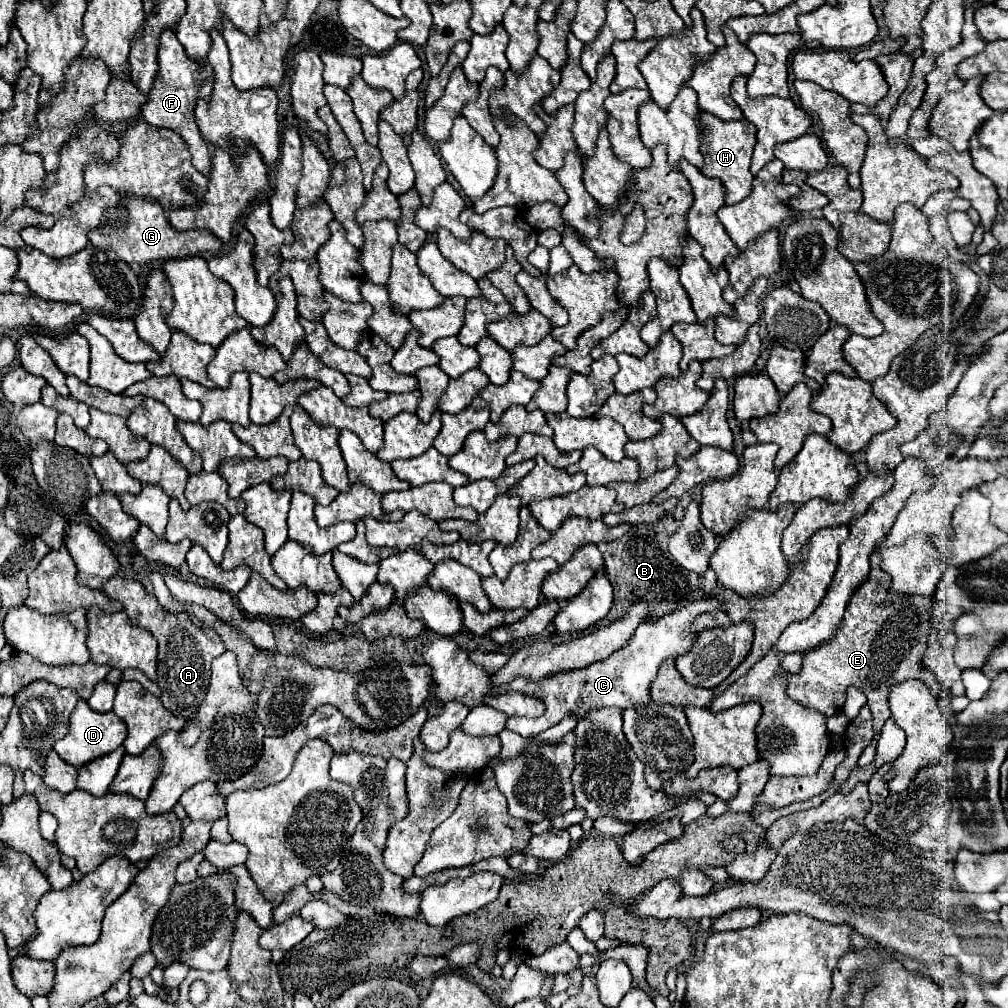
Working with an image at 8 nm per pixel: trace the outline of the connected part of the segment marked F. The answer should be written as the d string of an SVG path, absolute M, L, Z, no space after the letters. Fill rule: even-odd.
M163 28L161 36L159 36L159 50L157 50L157 76L153 82L153 88L147 96L147 102L141 106L139 116L153 124L153 126L163 126L163 128L171 128L181 132L183 140L189 144L189 150L193 154L193 166L209 176L211 172L211 152L209 146L205 144L205 140L201 138L201 132L197 128L195 122L195 102L197 98L209 98L211 96L211 64L205 60L201 64L197 64L197 60L191 60L187 56L187 52L181 48L181 44L177 44L175 32L171 28Z

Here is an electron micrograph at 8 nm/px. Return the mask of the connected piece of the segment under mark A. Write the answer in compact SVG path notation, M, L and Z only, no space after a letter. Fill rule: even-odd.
M111 576L103 584L103 592L109 598L115 598L123 602L123 610L127 612L129 620L139 626L149 630L155 640L159 642L159 666L157 666L157 684L161 688L161 702L165 704L167 710L171 710L175 716L191 718L201 702L205 700L207 688L209 688L209 674L211 674L211 662L219 654L225 652L225 646L217 632L213 628L203 626L197 616L179 612L171 614L161 608L157 598L149 594L141 582L137 580L127 580L123 576Z

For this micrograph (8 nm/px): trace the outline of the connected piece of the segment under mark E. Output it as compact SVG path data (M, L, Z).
M871 554L871 572L867 580L851 594L847 610L843 614L841 624L831 640L825 644L811 648L803 654L803 664L797 674L787 676L787 694L803 706L819 710L823 716L833 716L841 710L845 700L847 686L857 686L865 692L869 700L869 708L873 712L873 744L865 748L859 758L859 766L869 766L875 758L875 746L881 734L885 720L891 716L887 706L889 688L897 682L905 682L909 678L919 678L933 690L933 696L939 694L941 686L937 676L923 666L923 652L927 648L929 634L929 614L933 610L931 598L921 596L897 596L895 600L887 600L887 588L891 578L879 566L881 554Z

